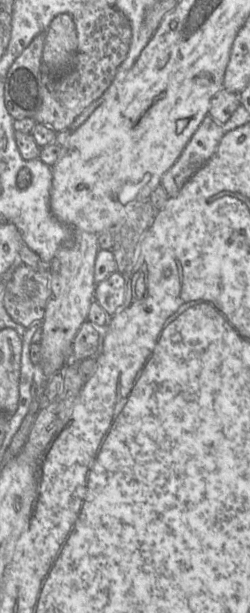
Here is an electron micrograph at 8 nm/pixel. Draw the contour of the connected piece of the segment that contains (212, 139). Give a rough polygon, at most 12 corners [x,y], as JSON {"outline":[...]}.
{"outline":[[203,119],[160,185],[169,197],[210,160],[223,125]]}

